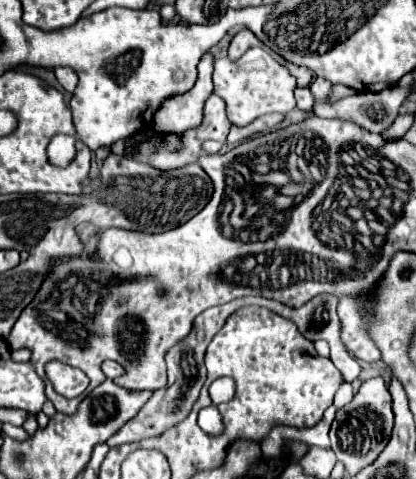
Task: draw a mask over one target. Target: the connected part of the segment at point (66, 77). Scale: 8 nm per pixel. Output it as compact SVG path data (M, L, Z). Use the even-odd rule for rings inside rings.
M56 67L56 77L58 77L58 81L60 81L60 85L64 89L74 93L74 89L76 89L76 73L74 73L74 69L70 69L70 67Z

